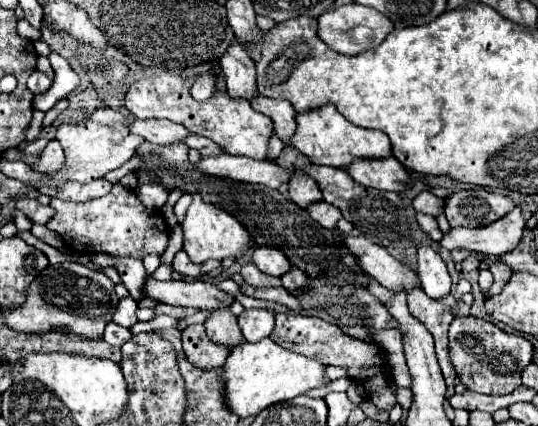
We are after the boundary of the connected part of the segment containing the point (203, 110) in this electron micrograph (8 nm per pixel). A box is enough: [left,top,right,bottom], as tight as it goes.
[125,73,273,159]

